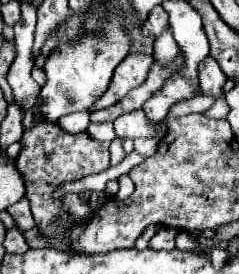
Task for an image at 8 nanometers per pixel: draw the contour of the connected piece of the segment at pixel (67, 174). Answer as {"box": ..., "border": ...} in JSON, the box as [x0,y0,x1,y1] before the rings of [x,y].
{"box":[16,123,110,253],"border":[[[38,123],[36,127],[24,131],[22,143],[26,143],[26,147],[20,151],[20,155],[16,159],[16,167],[24,177],[26,197],[30,199],[30,207],[32,207],[32,215],[34,215],[38,233],[48,239],[50,249],[76,253],[74,247],[68,243],[70,231],[74,227],[86,225],[88,219],[80,219],[80,223],[72,223],[72,215],[68,215],[64,211],[62,199],[52,199],[52,195],[62,183],[80,181],[88,175],[106,171],[110,167],[108,143],[94,141],[88,133],[68,135],[56,123]]]}

